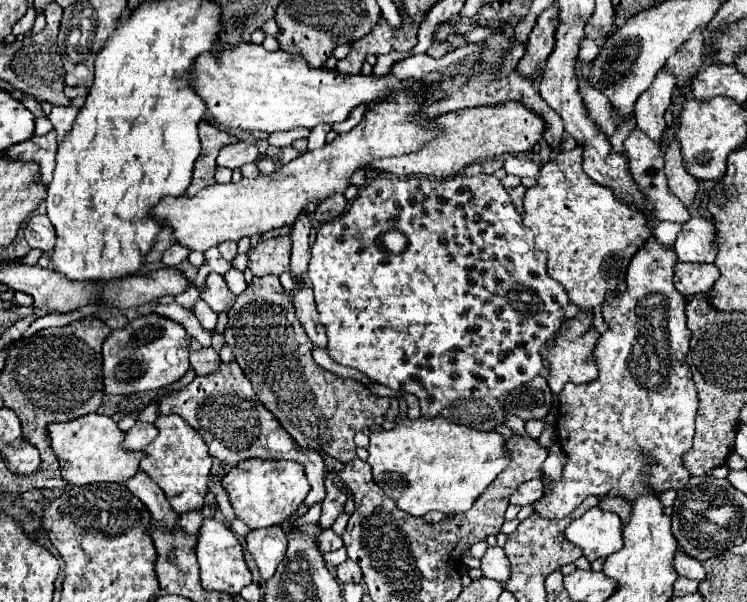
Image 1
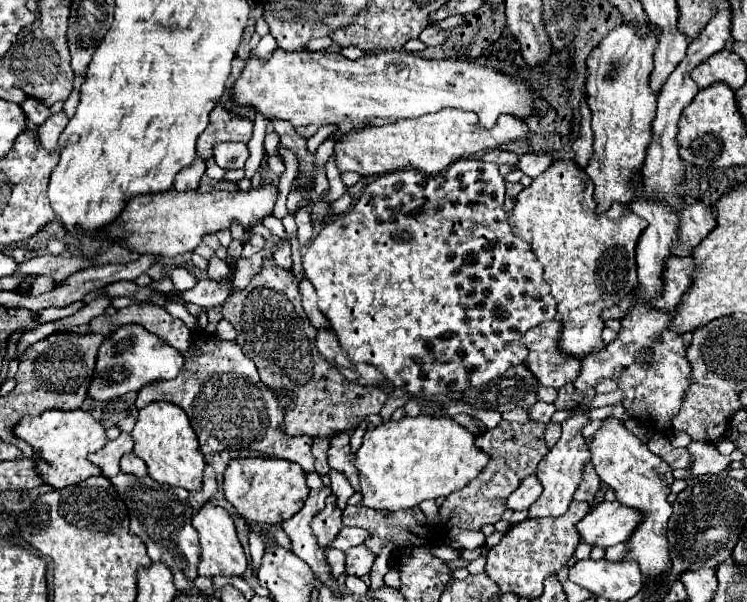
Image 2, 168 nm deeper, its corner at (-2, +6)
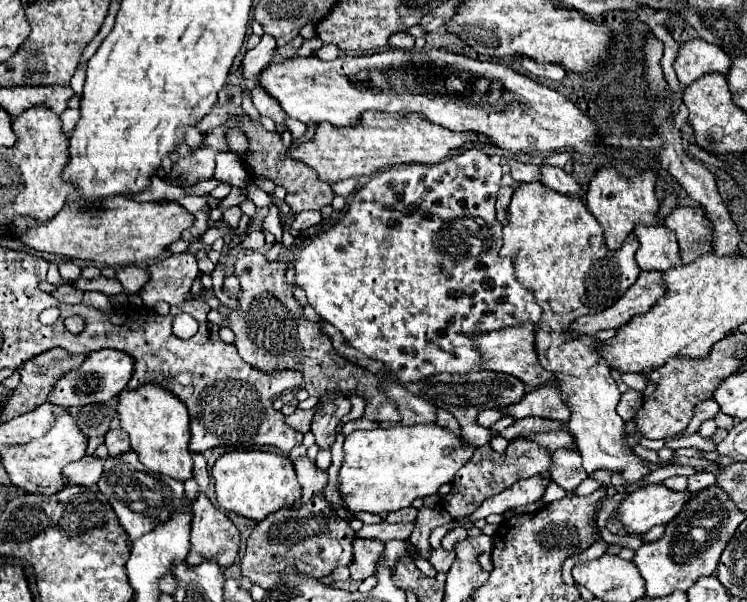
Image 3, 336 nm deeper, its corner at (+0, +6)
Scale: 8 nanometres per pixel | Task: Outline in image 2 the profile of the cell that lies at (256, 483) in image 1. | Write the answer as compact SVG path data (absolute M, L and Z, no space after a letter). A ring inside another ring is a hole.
M234 458L224 472L224 498L236 508L236 512L250 524L282 524L294 516L308 498L304 470L288 460L278 458Z

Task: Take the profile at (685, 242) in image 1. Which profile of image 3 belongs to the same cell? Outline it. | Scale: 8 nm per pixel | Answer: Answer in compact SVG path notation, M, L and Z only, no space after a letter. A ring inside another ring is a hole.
M676 208L666 218L668 228L676 232L682 262L692 262L704 250L710 248L712 226L702 208Z

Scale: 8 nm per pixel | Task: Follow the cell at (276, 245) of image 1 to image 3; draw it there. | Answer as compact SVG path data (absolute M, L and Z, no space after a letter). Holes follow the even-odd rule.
M252 230L242 242L240 248L250 248L250 250L260 250L264 248L264 234L260 230Z

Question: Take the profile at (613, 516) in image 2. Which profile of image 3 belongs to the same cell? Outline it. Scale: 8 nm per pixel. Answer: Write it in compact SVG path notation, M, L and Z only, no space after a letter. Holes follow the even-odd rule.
M648 484L628 494L610 518L618 518L626 532L644 534L656 524L668 524L692 492L674 492L662 484Z

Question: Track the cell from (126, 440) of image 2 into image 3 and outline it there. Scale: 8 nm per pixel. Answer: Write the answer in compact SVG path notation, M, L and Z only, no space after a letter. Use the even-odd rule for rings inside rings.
M84 456L82 460L70 462L68 466L64 466L64 476L68 478L68 484L82 484L82 486L96 486L102 470L104 470L104 462L106 458L98 458L98 456Z

